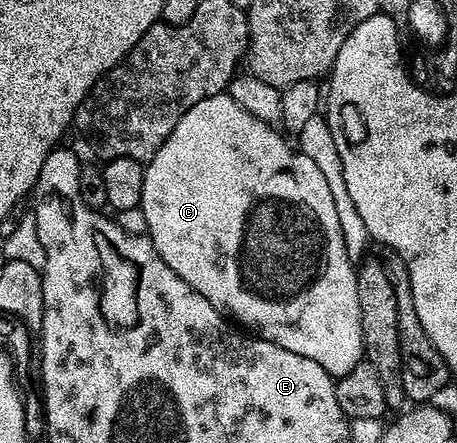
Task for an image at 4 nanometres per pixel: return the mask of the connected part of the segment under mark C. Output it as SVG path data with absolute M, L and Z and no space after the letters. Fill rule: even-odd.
M226 93L206 97L206 101L198 101L198 105L187 111L178 121L178 125L174 125L174 133L166 137L158 153L154 153L154 157L147 160L140 202L148 226L146 234L158 257L162 257L162 261L166 261L166 265L170 265L170 269L174 269L174 273L178 273L178 277L186 281L186 285L202 293L202 297L206 297L210 305L231 317L241 328L247 329L253 336L278 344L282 349L290 349L290 353L298 353L298 357L310 357L310 361L318 361L318 365L322 365L326 373L339 377L350 373L350 369L354 369L364 359L362 309L358 305L356 280L358 271L344 244L338 209L334 209L336 195L330 185L326 185L322 169L318 169L318 165L314 165L314 161L310 161L310 157L303 155L293 144L291 147L283 137L285 138L273 124L254 117Z

